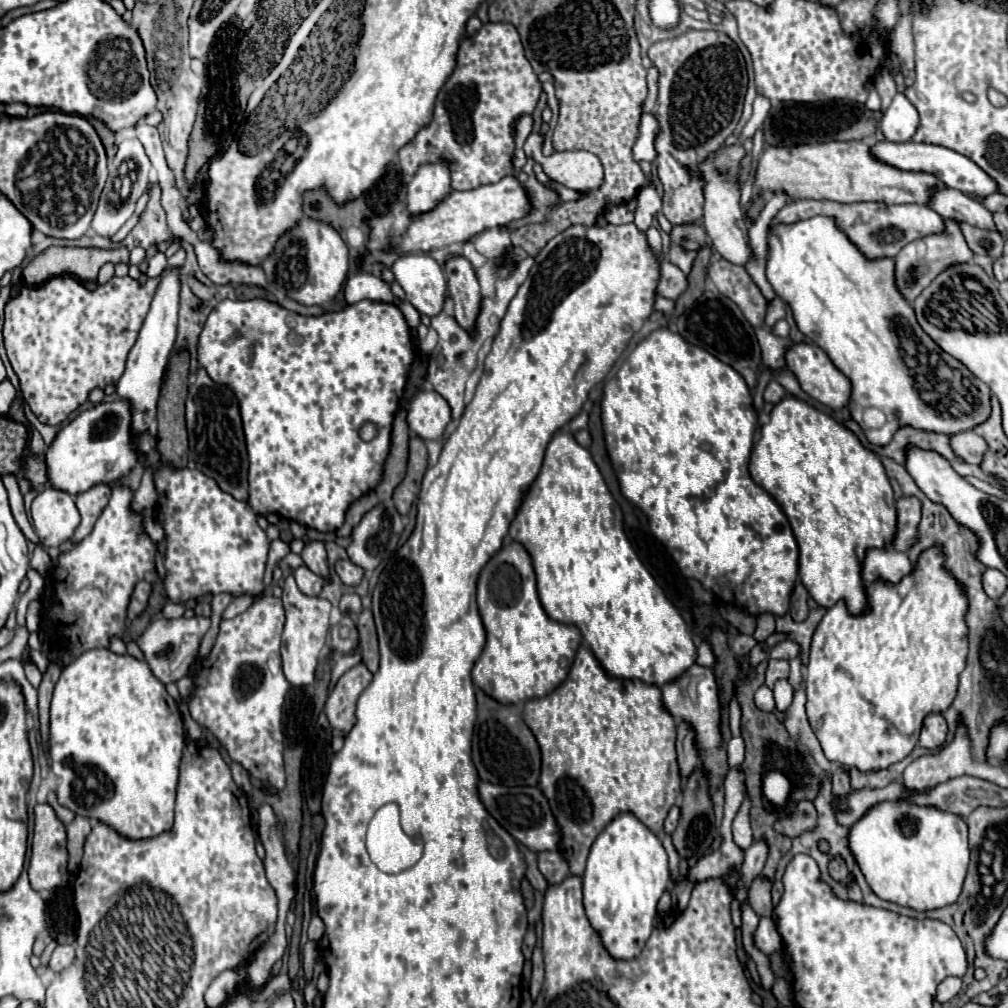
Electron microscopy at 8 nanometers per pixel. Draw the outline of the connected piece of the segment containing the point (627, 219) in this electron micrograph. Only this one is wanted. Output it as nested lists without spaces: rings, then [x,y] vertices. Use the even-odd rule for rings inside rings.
[[[624,204],[622,206],[610,206],[610,210],[606,210],[604,218],[610,224],[630,224],[630,222],[634,222],[634,214],[628,212],[628,208]]]

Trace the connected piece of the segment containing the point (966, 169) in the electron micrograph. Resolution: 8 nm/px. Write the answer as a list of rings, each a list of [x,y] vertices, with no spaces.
[[[878,140],[870,148],[874,158],[880,162],[886,162],[888,166],[894,166],[898,170],[908,170],[908,172],[926,172],[934,174],[942,184],[948,188],[956,188],[964,194],[976,194],[980,198],[996,192],[996,182],[982,170],[978,168],[970,158],[944,148],[944,146],[934,146],[934,144],[918,144],[918,142],[890,142],[890,140]]]

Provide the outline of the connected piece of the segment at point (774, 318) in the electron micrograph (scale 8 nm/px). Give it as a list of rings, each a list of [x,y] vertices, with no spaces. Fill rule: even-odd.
[[[774,298],[768,302],[768,312],[766,312],[766,326],[774,326],[778,320],[782,320],[786,314],[786,306],[780,298]]]

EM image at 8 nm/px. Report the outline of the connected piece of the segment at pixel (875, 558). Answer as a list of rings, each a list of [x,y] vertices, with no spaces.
[[[868,550],[866,562],[862,568],[864,582],[876,582],[882,578],[884,582],[898,584],[906,574],[914,572],[914,564],[908,560],[906,554],[896,550]]]

